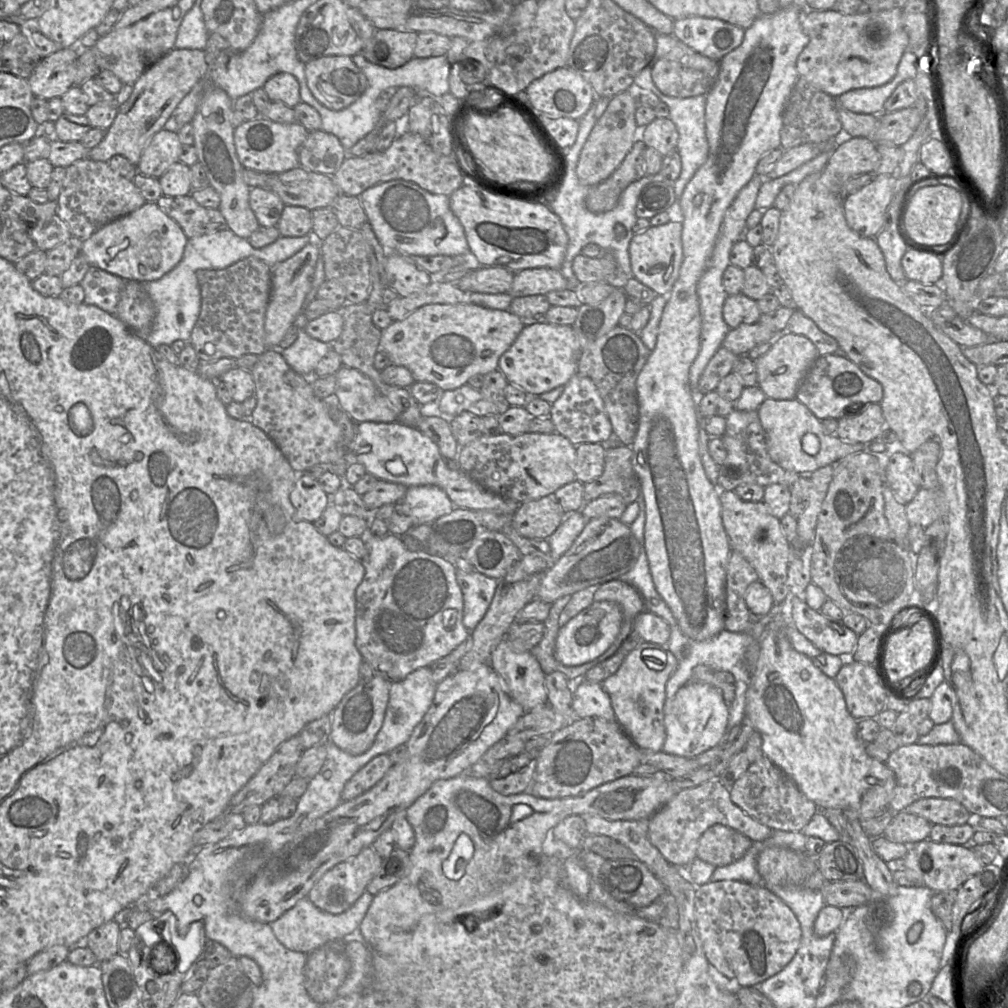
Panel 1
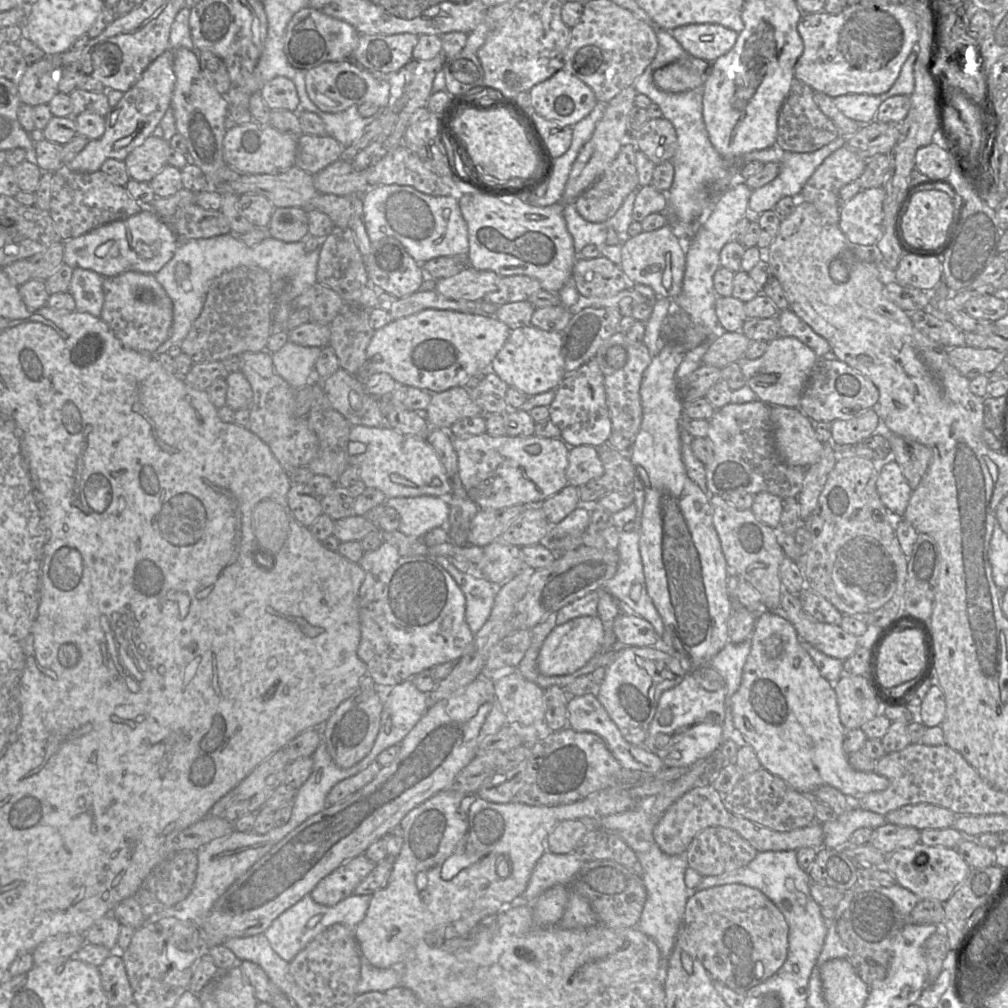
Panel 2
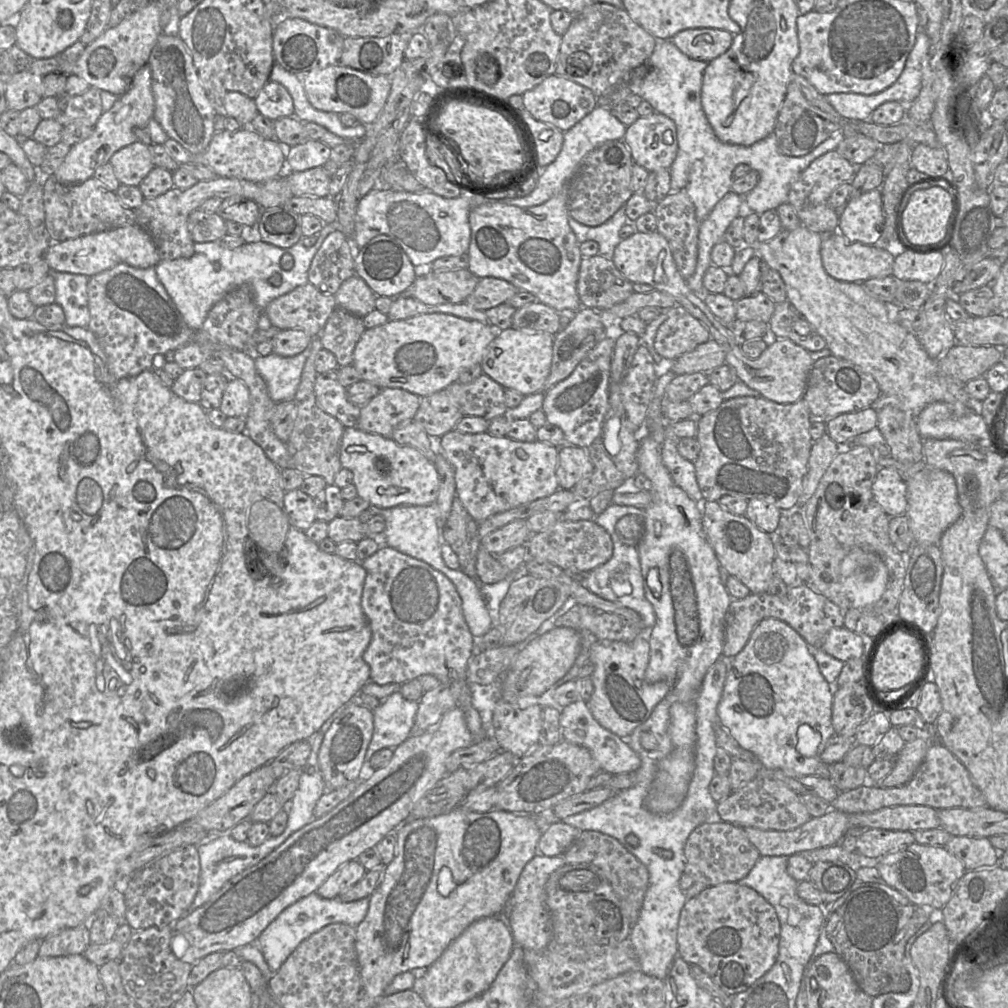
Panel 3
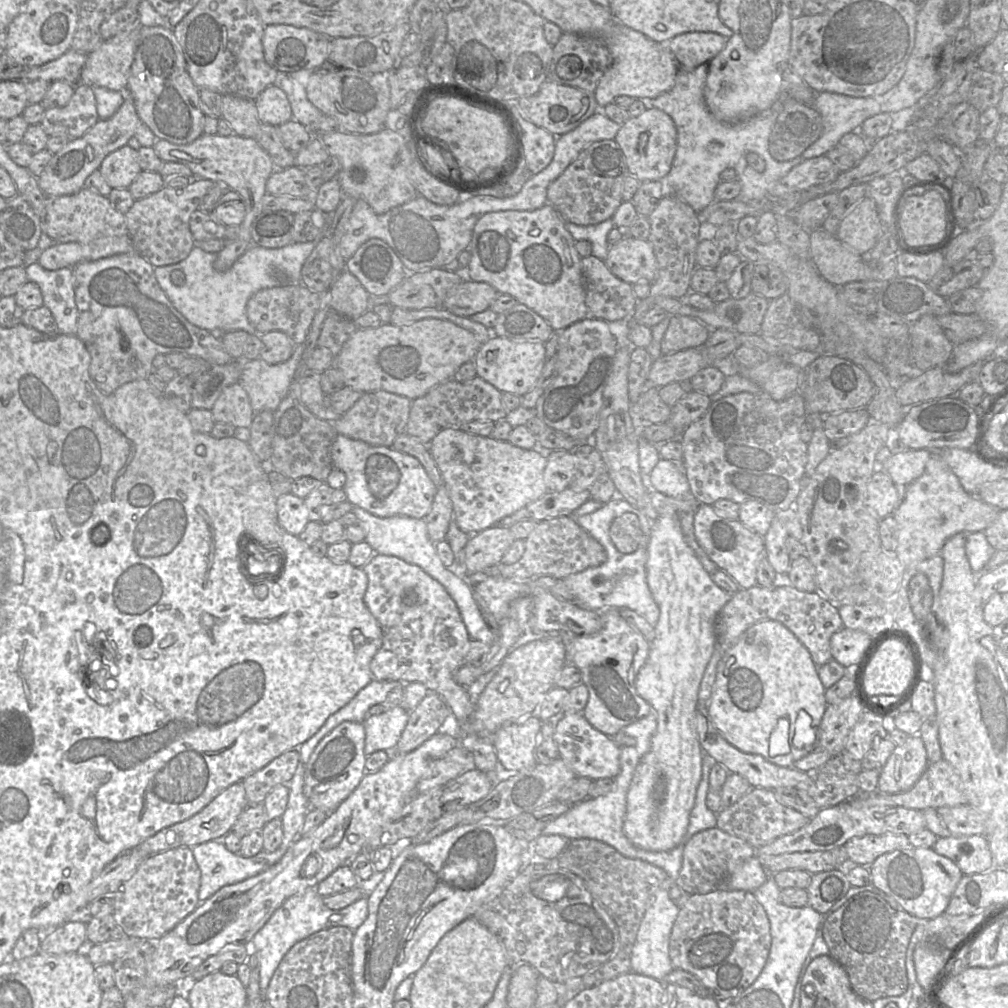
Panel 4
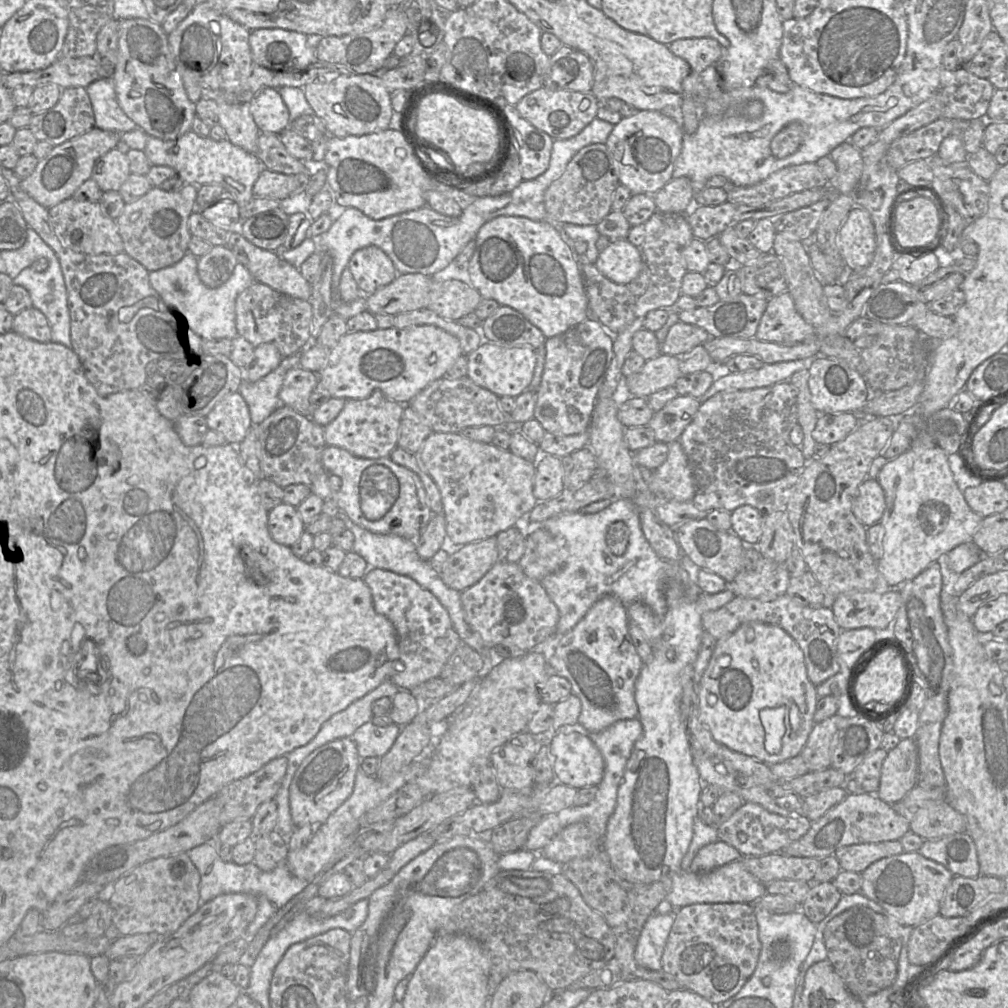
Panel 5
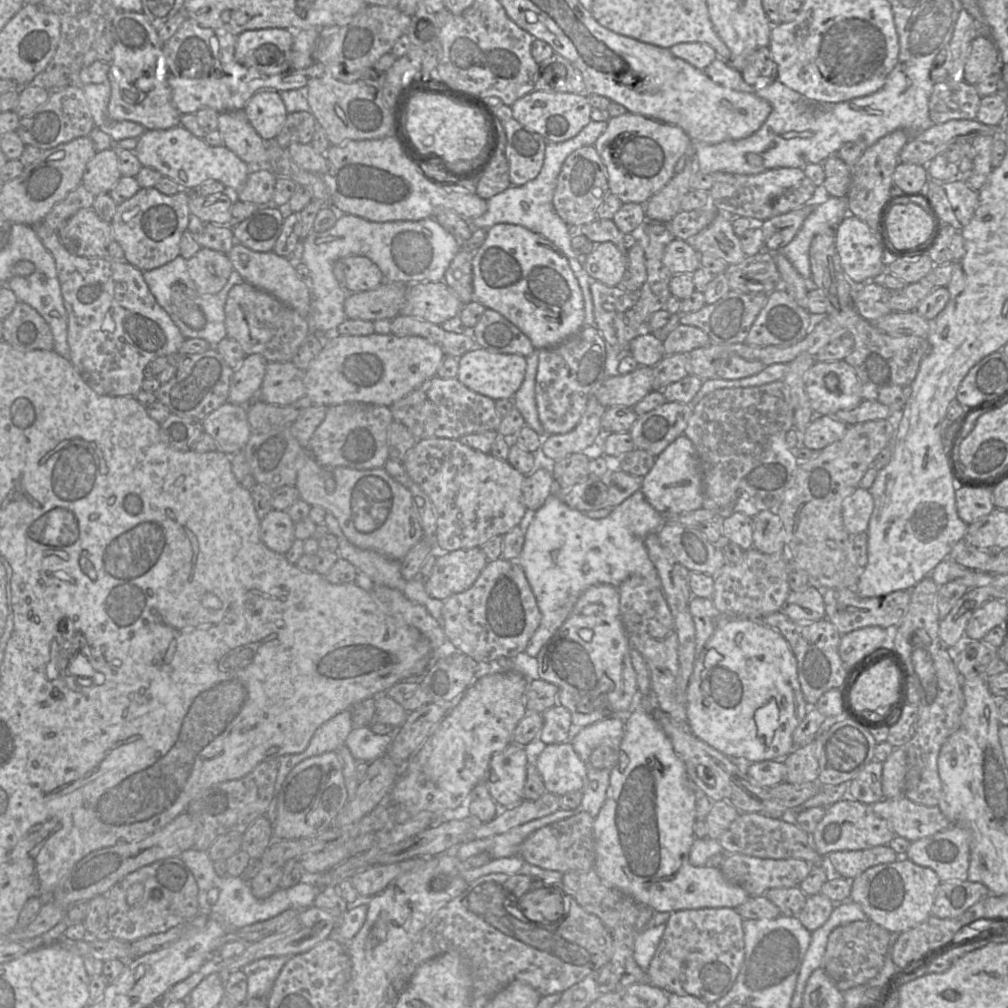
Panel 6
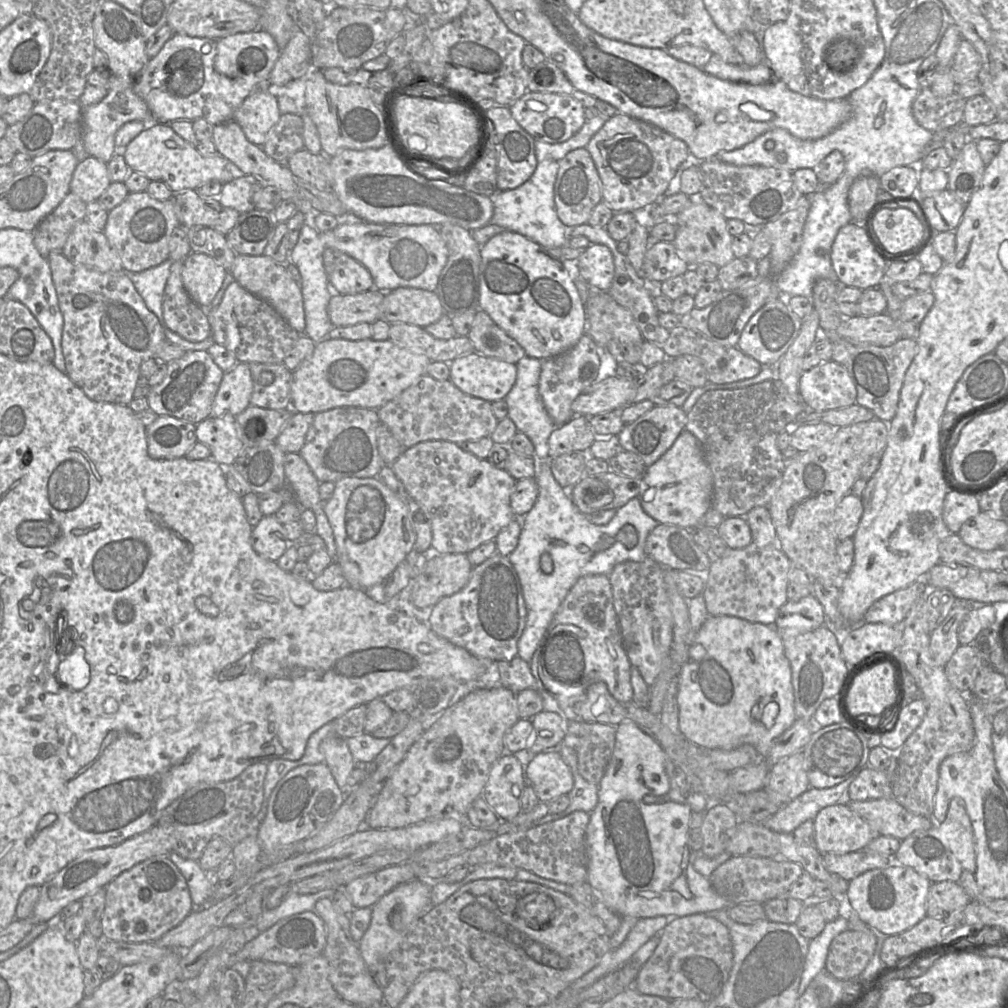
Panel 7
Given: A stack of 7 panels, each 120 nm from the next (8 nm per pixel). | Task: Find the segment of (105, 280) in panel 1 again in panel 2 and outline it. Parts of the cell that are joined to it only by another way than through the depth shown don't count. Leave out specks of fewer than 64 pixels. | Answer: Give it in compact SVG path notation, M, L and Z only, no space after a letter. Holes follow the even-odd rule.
M74 268L68 292L75 300L75 311L100 317L104 303L103 281L104 277L92 270Z

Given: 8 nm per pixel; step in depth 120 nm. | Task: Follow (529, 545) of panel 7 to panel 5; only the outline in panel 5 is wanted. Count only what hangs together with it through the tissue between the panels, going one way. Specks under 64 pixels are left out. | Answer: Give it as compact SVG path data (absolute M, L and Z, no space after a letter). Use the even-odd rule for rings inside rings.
M639 477L637 479L637 493L636 495L632 498L632 499L628 499L628 498L622 498L622 499L616 499L615 501L613 501L608 507L606 507L605 509L595 513L595 514L584 514L581 512L572 512L572 513L565 513L565 514L560 514L554 517L551 517L543 522L541 522L540 525L541 527L543 527L545 530L547 530L548 532L550 532L553 536L555 537L561 537L564 539L564 543L565 543L565 547L568 550L568 558L565 562L564 567L553 574L550 574L546 577L544 577L540 583L541 585L544 587L546 593L548 594L548 596L550 597L550 599L553 601L553 603L556 605L556 607L558 608L559 611L559 620L556 626L556 630L555 630L555 635L556 636L563 636L564 634L566 634L567 632L569 632L588 612L588 610L591 608L591 606L601 597L605 596L605 595L613 595L616 598L618 598L622 604L624 606L628 606L632 603L635 602L640 602L645 604L646 606L648 606L652 612L656 615L656 616L660 616L661 619L664 618L668 607L667 607L667 600L666 600L666 588L669 585L669 583L683 583L684 585L689 585L689 581L690 578L687 574L687 572L685 572L679 564L679 561L668 561L665 559L660 558L655 551L653 550L653 548L651 547L651 545L649 544L649 542L647 541L647 539L644 536L642 527L641 527L641 522L640 522L640 515L639 515L639 508L650 508L652 510L655 509L655 507L661 502L661 501L670 501L670 500L664 500L661 496L657 496L654 493L652 493L648 487L646 482ZM616 521L622 521L626 524L626 526L629 529L630 532L630 537L629 537L629 543L628 543L628 547L626 552L621 555L621 556L616 556L614 555L611 550L609 549L607 543L606 543L606 534L608 531L609 526L616 522Z

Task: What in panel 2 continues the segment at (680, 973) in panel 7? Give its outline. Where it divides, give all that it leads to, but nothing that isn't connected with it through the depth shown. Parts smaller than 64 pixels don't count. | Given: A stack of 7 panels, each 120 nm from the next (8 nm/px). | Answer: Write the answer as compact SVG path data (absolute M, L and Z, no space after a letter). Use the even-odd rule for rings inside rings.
M743 884L691 891L683 932L713 980L736 992L745 993L773 976L788 955L789 927L784 915L760 890Z

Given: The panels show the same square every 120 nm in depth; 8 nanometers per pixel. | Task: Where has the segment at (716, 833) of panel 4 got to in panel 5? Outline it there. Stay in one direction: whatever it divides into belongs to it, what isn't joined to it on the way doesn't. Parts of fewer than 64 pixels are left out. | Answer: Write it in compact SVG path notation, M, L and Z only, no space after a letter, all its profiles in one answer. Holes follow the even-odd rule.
M718 840L702 847L694 857L689 871L703 873L741 859L742 854L733 846Z

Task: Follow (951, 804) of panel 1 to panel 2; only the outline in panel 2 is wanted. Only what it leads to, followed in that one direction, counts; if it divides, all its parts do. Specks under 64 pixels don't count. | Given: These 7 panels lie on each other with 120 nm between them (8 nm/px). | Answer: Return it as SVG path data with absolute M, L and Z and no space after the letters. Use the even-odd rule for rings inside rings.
M919 803L903 806L884 816L886 823L914 827L921 831L953 827L958 815L938 805Z

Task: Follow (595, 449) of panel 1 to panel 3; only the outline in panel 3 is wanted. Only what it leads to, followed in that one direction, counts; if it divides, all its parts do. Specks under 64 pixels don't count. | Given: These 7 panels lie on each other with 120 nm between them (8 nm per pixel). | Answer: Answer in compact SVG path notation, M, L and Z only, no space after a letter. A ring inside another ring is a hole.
M565 444L558 451L556 477L559 488L572 490L575 485L593 472L587 448Z

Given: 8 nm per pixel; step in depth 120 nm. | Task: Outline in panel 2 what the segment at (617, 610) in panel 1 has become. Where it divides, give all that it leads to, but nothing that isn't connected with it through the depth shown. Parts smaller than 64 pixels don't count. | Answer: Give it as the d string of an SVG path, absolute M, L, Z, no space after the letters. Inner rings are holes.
M599 616L574 618L556 626L544 640L537 658L538 670L546 676L572 674L597 653L604 637L604 629Z

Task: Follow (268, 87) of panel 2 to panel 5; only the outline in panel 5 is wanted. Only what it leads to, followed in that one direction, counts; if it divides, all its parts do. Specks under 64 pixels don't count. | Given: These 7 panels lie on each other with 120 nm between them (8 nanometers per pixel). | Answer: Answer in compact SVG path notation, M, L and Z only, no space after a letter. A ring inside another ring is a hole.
M264 88L249 103L251 115L261 133L281 134L291 117L279 89Z

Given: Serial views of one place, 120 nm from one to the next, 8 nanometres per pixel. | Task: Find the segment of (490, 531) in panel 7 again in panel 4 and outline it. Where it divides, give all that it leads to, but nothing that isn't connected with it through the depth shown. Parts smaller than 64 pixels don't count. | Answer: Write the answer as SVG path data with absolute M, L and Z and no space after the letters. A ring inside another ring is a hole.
M444 428L428 444L453 505L453 516L464 533L473 535L497 524L548 492L544 481L547 454L539 446L526 450L490 436Z

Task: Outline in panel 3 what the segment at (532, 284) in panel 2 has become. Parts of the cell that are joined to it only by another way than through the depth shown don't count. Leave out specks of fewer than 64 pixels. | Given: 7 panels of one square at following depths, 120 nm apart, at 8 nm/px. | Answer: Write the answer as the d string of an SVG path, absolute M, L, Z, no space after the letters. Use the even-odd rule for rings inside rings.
M494 277L479 279L474 291L464 301L471 307L486 311L506 303L519 289L506 280Z

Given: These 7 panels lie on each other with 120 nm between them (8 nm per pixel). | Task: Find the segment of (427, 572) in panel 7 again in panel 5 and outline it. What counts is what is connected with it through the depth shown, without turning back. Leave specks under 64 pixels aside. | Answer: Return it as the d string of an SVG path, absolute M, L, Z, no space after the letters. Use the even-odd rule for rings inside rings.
M496 537L461 546L439 574L448 587L462 592L477 583L500 560Z

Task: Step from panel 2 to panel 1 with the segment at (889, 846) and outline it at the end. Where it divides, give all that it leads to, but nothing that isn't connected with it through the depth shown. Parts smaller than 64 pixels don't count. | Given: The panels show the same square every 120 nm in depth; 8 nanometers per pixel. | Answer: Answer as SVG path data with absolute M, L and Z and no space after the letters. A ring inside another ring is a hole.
M901 811L895 814L882 836L896 843L915 844L929 839L932 825L925 818Z

